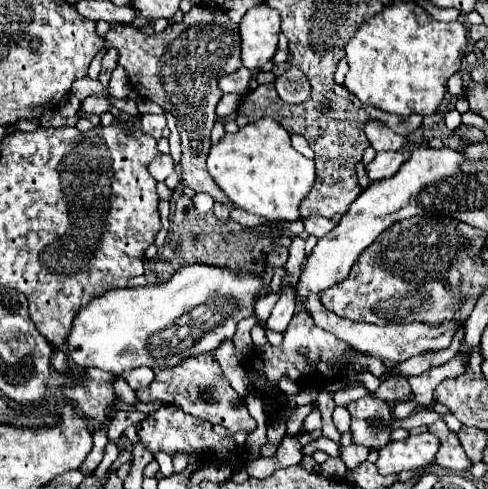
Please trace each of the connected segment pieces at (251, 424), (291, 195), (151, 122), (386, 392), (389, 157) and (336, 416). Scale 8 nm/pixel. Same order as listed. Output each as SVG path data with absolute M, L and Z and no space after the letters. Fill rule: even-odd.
M203 353L199 357L189 357L187 361L179 363L177 367L157 371L155 381L147 389L137 391L137 397L139 397L139 401L145 401L145 403L165 401L165 403L177 405L183 411L187 411L187 413L191 413L191 415L195 415L199 419L209 419L213 423L225 425L229 429L229 435L233 435L235 431L253 431L257 427L257 423L253 421L253 417L250 416L246 405L241 405L239 409L233 407L237 401L243 403L243 397L239 397L231 389L231 385L225 381L219 365L213 359L213 353ZM203 393L205 393L207 399L199 397Z
M259 119L237 133L225 133L211 147L207 167L215 183L239 209L263 215L269 221L297 221L299 201L311 191L315 181L313 161L291 147L289 133L273 119Z
M163 113L161 115L141 115L141 129L155 139L161 139L161 133L165 127L167 127L167 123L165 123Z
M393 375L381 383L381 387L375 391L375 395L387 403L405 401L411 397L411 385L403 375Z
M389 151L389 153L377 153L377 157L367 165L367 173L371 181L379 181L385 177L393 177L401 163L405 161L405 155L401 151Z
M335 407L335 411L333 411L333 423L335 423L335 427L341 433L349 431L349 427L351 427L351 415L349 415L347 407Z

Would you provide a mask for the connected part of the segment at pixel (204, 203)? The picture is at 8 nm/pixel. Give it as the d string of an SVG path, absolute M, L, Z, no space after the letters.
M205 193L195 195L195 197L193 197L193 207L199 209L201 213L207 213L207 211L213 209L213 199L211 199L209 195L205 195Z

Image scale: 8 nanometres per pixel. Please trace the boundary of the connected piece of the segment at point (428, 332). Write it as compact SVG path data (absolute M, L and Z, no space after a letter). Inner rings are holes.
M311 297L307 301L307 309L311 309L311 315L313 315L313 321L333 333L337 339L341 339L343 343L351 345L353 349L357 349L359 353L363 355L369 355L369 357L375 357L375 359L389 359L393 363L399 363L399 361L405 361L413 355L419 355L423 351L441 351L441 349L447 349L449 343L451 343L451 337L455 335L457 331L457 323L449 323L449 325L439 325L439 327L431 327L431 325L425 325L425 323L409 323L409 325L387 325L387 327L379 327L379 325L367 325L367 323L355 323L355 321L347 321L347 319L341 319L341 317L335 317L335 313L331 313L329 309L325 309L321 305L321 301L317 297Z

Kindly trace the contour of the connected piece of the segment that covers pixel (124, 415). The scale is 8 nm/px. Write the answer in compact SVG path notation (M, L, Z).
M117 411L113 417L111 417L111 423L109 423L109 439L113 439L115 443L119 441L119 437L123 435L123 431L129 427L129 425L139 425L141 421L147 419L147 413L139 413L139 411Z

